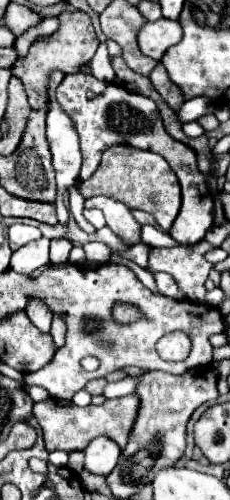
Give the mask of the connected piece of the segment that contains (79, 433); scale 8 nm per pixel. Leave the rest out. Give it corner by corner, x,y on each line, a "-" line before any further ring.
137,394
105,400
101,406
89,404
85,408
79,408
73,402
59,400
59,398
49,398
49,400
33,406
33,416
37,418
37,422
43,430
45,448
49,452
51,450
65,450
65,452
85,450
87,444
97,436
111,438
123,450
127,446
129,434
133,430
133,422
137,420
137,412
139,412
139,396

